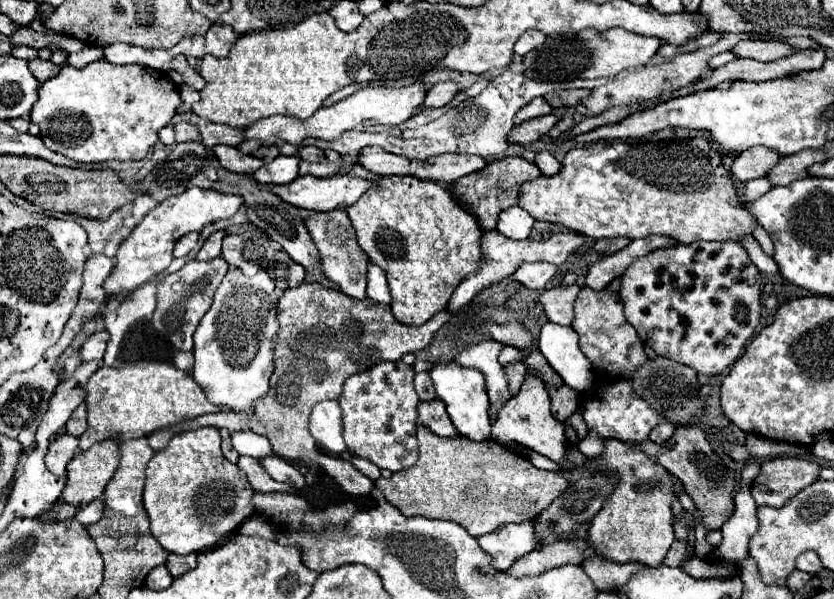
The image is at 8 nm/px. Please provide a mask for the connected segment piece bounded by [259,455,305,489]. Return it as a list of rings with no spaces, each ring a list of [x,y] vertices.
[[[269,455],[269,457],[261,457],[259,459],[261,467],[275,479],[275,481],[283,481],[283,483],[289,483],[297,489],[303,489],[305,487],[305,479],[303,475],[299,473],[297,467],[293,467],[291,463],[279,459],[277,455]]]

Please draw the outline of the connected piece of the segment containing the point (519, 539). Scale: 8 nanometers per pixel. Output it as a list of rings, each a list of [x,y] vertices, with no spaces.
[[[511,523],[495,529],[493,533],[485,533],[477,537],[481,549],[493,557],[493,567],[499,571],[507,571],[515,559],[539,547],[533,535],[533,523]]]

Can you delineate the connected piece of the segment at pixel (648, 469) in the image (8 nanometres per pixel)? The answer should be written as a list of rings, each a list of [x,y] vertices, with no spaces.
[[[607,439],[603,453],[591,459],[591,463],[597,473],[619,477],[613,485],[613,493],[605,499],[605,505],[589,525],[589,539],[595,543],[595,553],[605,555],[605,559],[615,559],[615,563],[639,561],[649,567],[659,567],[675,541],[671,501],[677,491],[673,475],[639,445],[619,439]]]

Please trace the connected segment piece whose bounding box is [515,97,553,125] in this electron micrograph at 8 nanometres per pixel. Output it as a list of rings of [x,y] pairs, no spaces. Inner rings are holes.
[[[533,99],[531,103],[527,103],[527,107],[523,107],[523,111],[519,111],[519,115],[515,115],[515,123],[523,123],[527,119],[535,119],[541,115],[549,115],[553,111],[553,107],[545,101],[545,99]]]

